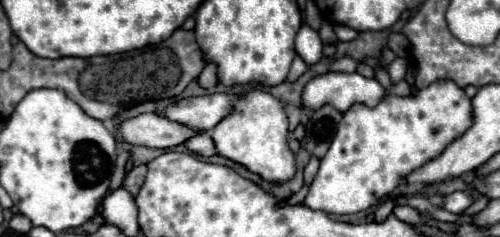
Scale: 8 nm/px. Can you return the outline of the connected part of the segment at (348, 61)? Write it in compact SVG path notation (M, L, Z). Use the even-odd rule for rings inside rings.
M337 58L331 64L333 72L349 72L351 74L351 72L355 72L355 68L357 68L357 62L353 58Z

